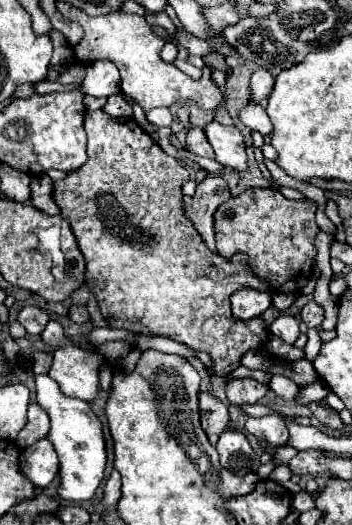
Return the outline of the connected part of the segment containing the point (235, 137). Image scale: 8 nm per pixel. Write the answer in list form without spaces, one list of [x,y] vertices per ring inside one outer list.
[[[218,122],[208,124],[204,130],[208,142],[216,152],[216,162],[232,168],[238,174],[244,174],[248,170],[248,156],[240,130],[236,126],[220,126]]]

